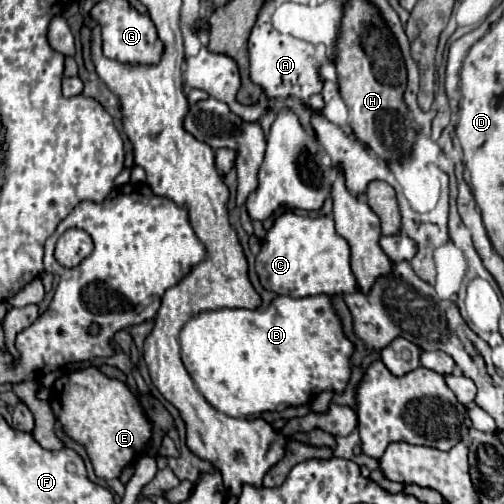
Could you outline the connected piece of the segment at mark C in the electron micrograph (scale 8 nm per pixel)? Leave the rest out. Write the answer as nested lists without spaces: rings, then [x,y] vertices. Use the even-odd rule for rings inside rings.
[[[284,212],[264,236],[262,250],[256,256],[260,284],[282,296],[306,298],[316,294],[348,294],[356,290],[356,278],[350,270],[348,242],[336,234],[330,216],[308,216]]]

